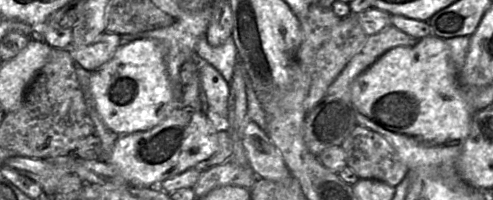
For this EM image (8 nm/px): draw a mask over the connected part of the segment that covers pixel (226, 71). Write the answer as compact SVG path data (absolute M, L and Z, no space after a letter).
M206 36L202 37L196 46L196 57L216 68L224 79L230 83L233 79L235 66L236 47L232 36L220 46L211 46Z

